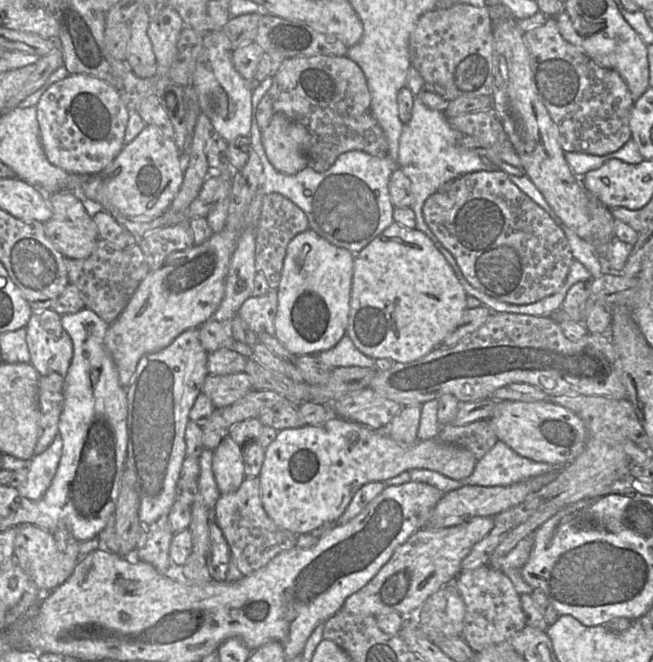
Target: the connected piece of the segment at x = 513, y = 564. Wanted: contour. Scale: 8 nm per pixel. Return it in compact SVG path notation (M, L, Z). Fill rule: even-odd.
M533 535L520 540L516 546L506 555L492 559L493 568L500 570L512 582L515 590L521 594L530 594L534 590L522 577L522 568L527 562L533 548Z

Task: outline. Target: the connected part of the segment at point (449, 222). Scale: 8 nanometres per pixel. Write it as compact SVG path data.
M477 171L447 182L427 198L423 215L428 227L455 258L467 282L501 302L532 304L558 292L575 260L564 231L504 171Z

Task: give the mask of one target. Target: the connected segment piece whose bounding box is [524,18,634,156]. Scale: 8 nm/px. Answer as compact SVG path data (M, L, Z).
M555 18L524 32L531 56L532 84L559 131L564 152L579 152L602 156L618 151L630 138L629 117L634 100L623 78L614 70L601 67L584 52L566 41Z

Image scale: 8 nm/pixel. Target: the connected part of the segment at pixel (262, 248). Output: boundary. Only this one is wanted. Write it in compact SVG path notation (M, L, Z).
M275 192L264 196L257 224L255 267L258 273L265 276L271 290L277 290L279 287L289 242L308 228L309 222L306 214L290 199Z

